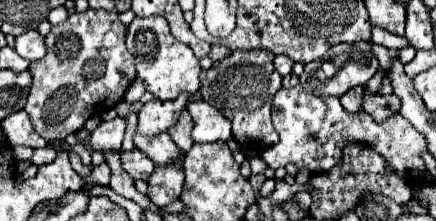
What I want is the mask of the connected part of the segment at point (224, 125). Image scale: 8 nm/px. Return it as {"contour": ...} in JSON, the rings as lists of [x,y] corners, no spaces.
{"contour":[[[193,101],[187,105],[187,111],[193,117],[191,137],[195,143],[211,143],[211,141],[227,141],[231,137],[231,121],[223,117],[215,107],[205,101]]]}

